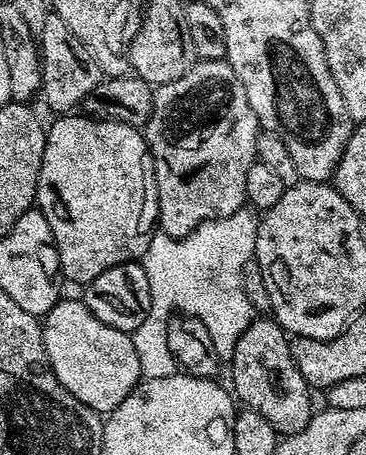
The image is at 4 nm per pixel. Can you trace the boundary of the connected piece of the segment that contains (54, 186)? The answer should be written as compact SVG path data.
M63 114L47 128L47 141L45 142L45 154L41 162L41 174L35 191L35 204L40 212L45 214L49 222L49 230L53 230L55 245L59 251L59 271L67 276L78 286L85 286L97 278L97 274L105 274L105 270L113 270L113 266L130 264L138 261L147 252L151 237L157 228L159 218L159 191L155 181L155 159L151 156L151 147L147 145L147 137L142 131L134 128L134 123L126 124L123 120L90 120L87 116L75 116L79 114Z

